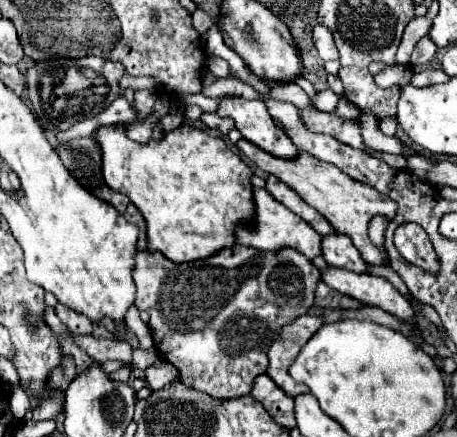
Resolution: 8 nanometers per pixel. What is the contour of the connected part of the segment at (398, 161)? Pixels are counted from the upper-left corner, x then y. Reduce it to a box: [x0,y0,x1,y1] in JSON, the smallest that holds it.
[369,152,405,168]

